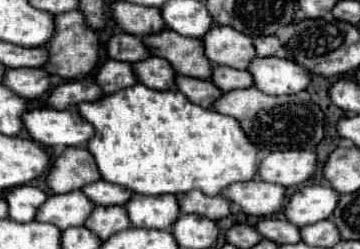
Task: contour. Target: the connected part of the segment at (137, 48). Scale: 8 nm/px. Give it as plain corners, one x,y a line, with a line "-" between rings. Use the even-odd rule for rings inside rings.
125,32
115,34
107,42
107,54
113,60
121,60
121,62
129,62
129,64
147,60
151,56
151,52
145,48
145,44
139,36
131,36

